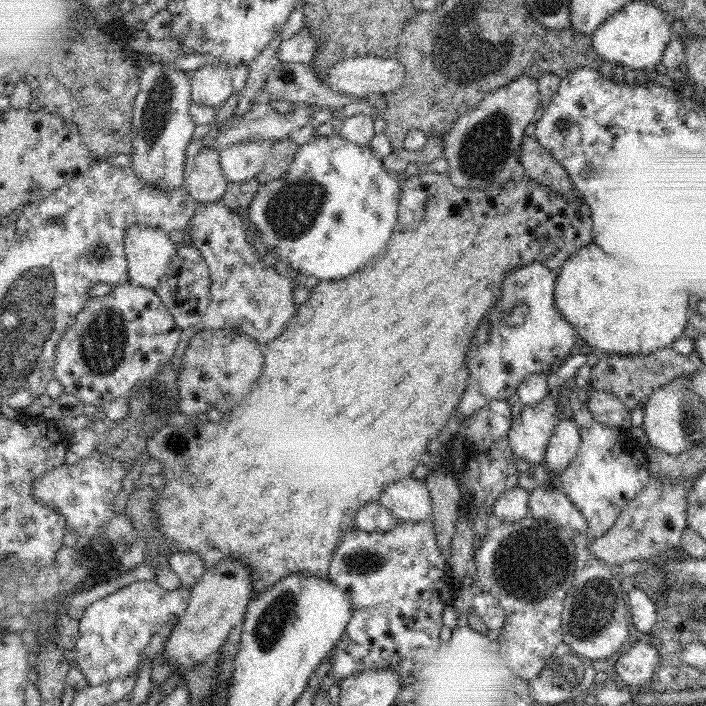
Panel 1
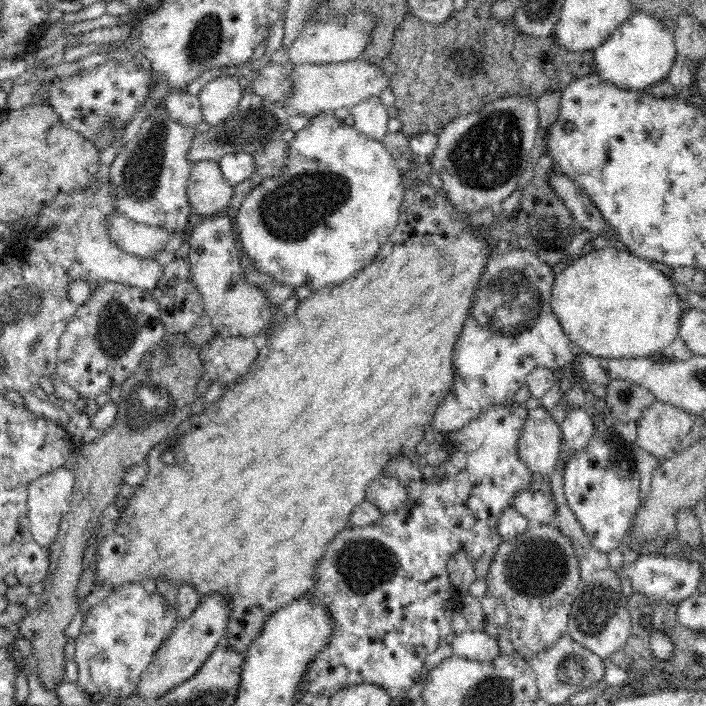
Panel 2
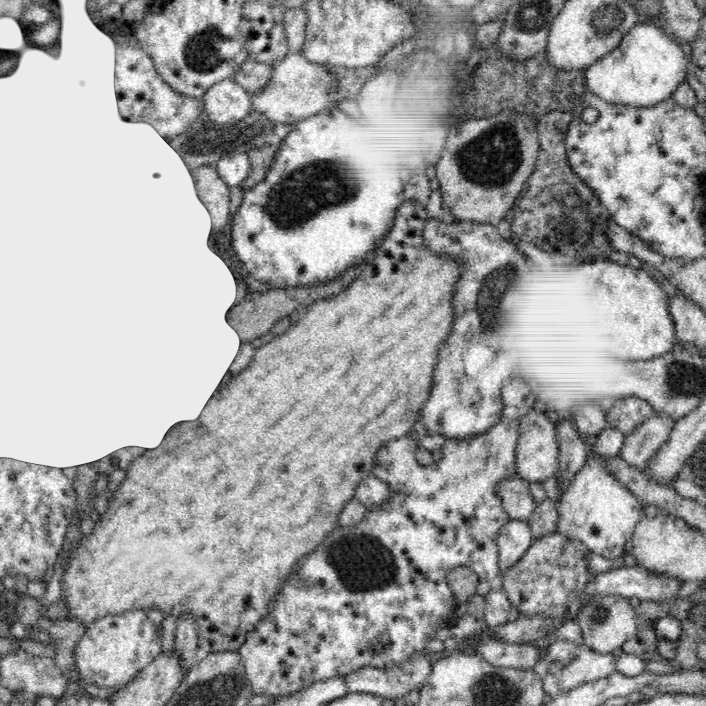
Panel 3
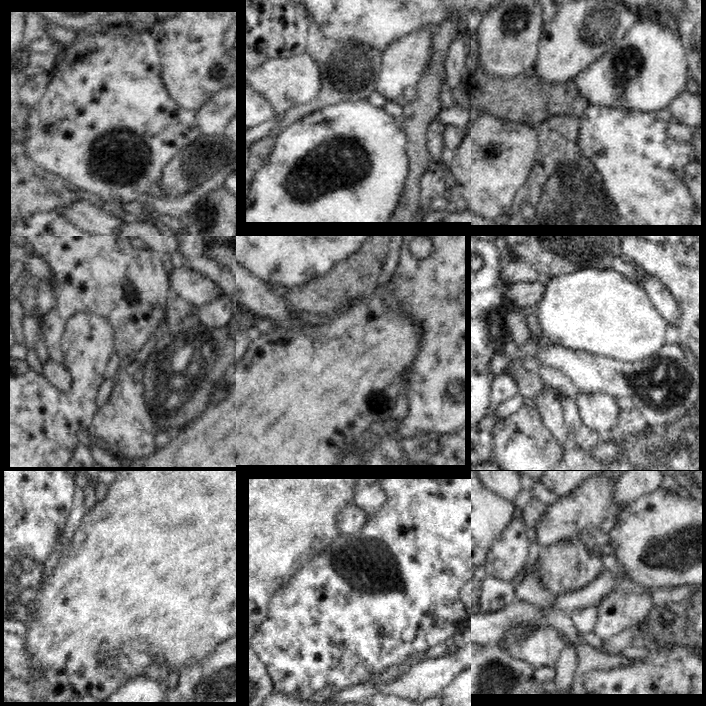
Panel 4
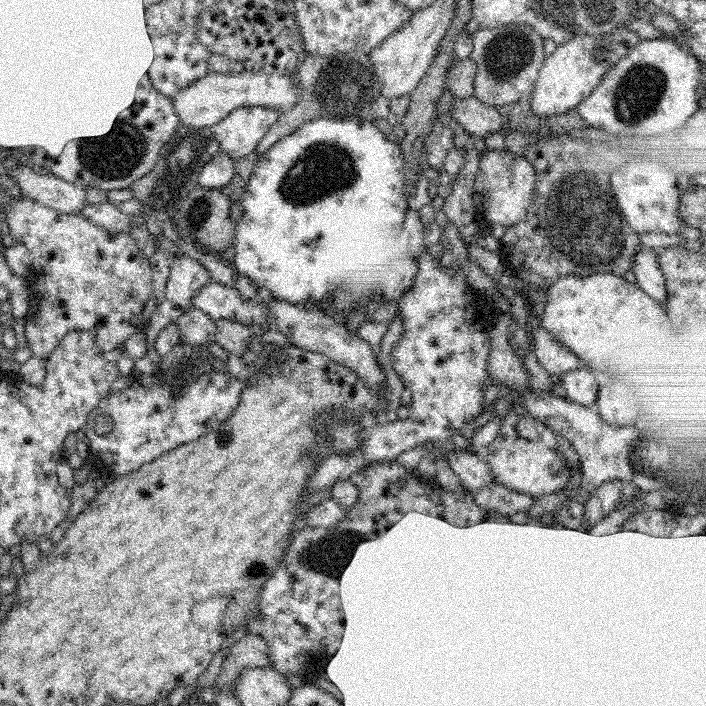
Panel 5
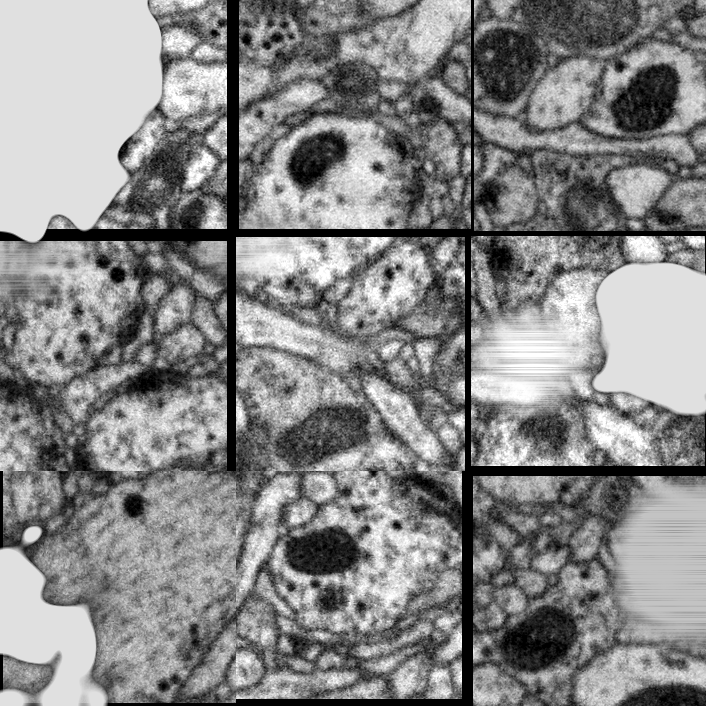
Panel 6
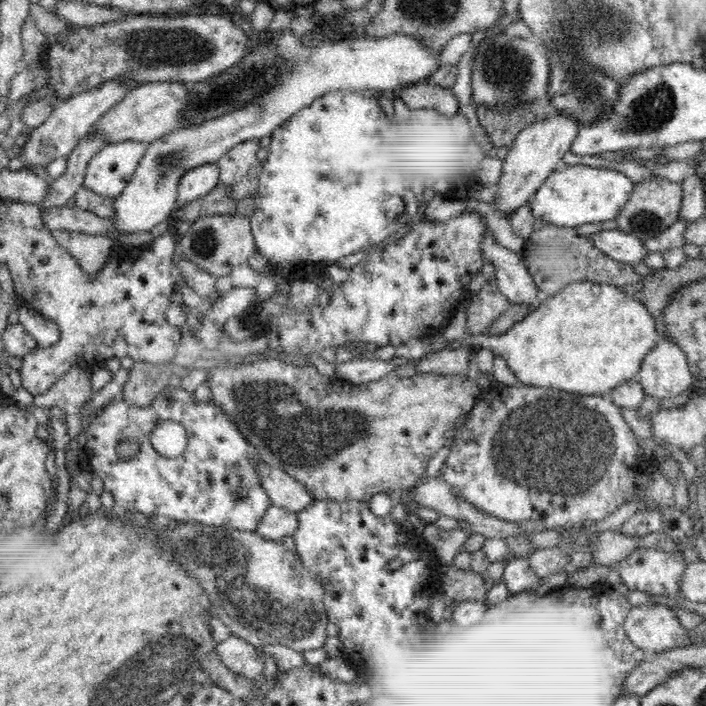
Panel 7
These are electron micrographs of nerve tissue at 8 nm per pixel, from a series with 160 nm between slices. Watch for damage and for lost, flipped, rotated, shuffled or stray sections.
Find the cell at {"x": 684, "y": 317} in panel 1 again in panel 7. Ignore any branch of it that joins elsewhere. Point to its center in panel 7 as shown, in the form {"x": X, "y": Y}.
{"x": 586, "y": 340}

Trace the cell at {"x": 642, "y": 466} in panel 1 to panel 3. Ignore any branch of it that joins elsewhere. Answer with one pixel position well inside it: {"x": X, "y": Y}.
{"x": 597, "y": 511}

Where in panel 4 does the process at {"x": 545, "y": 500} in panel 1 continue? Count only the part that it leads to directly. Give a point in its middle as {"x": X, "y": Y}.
{"x": 499, "y": 477}

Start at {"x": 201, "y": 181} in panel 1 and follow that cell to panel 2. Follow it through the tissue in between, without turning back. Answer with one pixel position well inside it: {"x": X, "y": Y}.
{"x": 209, "y": 193}

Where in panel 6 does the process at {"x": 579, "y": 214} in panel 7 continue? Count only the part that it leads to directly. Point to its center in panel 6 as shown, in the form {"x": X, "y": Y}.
{"x": 637, "y": 188}

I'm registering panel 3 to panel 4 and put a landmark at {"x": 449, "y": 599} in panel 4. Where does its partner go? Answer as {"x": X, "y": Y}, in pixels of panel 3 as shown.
{"x": 436, "y": 591}

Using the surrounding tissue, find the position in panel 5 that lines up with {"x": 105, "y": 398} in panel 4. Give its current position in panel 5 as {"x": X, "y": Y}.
{"x": 96, "y": 402}

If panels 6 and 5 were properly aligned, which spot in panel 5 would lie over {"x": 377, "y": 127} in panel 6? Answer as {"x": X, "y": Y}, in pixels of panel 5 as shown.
{"x": 374, "y": 133}

